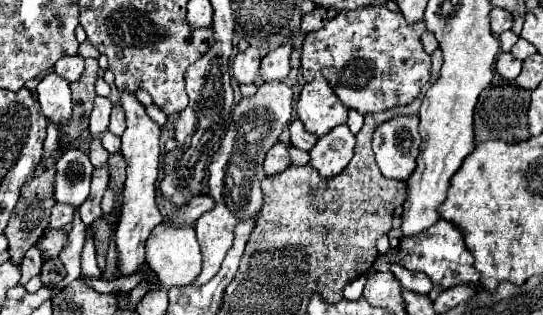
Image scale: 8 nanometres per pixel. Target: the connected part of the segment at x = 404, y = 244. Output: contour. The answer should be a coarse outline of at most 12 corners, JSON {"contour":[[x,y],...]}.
{"contour":[[446,219],[390,249],[436,285],[478,285],[464,233]]}

